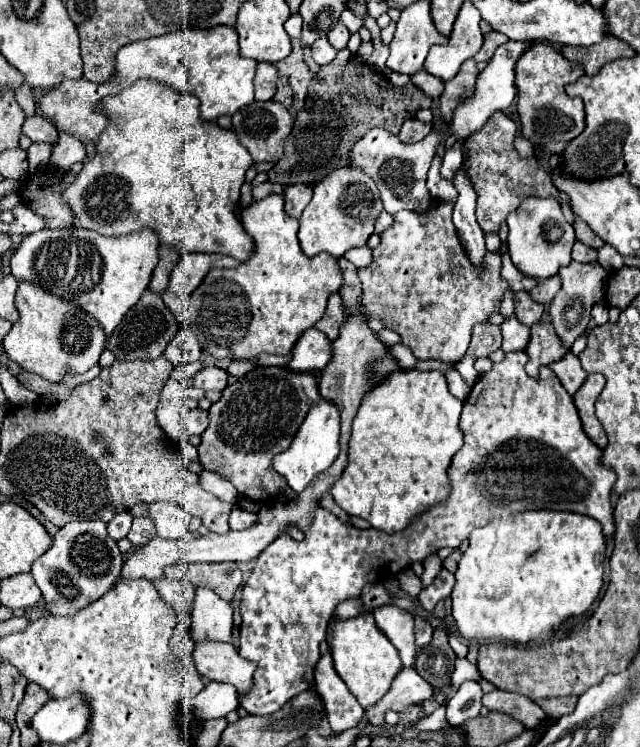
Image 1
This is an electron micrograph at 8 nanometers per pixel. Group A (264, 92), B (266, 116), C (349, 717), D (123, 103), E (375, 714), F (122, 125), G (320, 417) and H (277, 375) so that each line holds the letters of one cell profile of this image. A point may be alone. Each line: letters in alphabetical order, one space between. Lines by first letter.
A
B
C
D F
E
G
H

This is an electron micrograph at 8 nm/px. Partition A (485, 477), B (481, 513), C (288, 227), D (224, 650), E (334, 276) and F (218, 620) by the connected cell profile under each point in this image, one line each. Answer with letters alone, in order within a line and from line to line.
A B
C E
D
F

